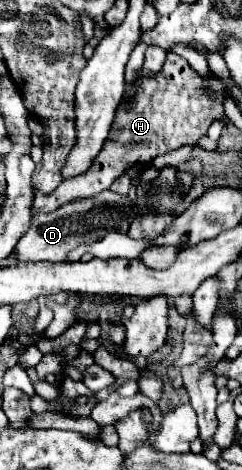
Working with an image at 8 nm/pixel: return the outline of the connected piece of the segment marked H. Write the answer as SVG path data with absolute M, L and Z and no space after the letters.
M170 52L162 72L152 78L140 78L132 104L120 106L118 116L112 124L110 140L106 140L90 170L82 176L76 176L74 180L64 180L50 196L36 194L32 212L52 212L62 204L72 202L74 198L92 198L102 190L108 190L110 184L136 162L152 162L158 154L164 154L168 150L198 146L200 138L206 136L212 122L196 122L196 108L192 108L192 74L194 70L190 68L190 64L178 54Z

